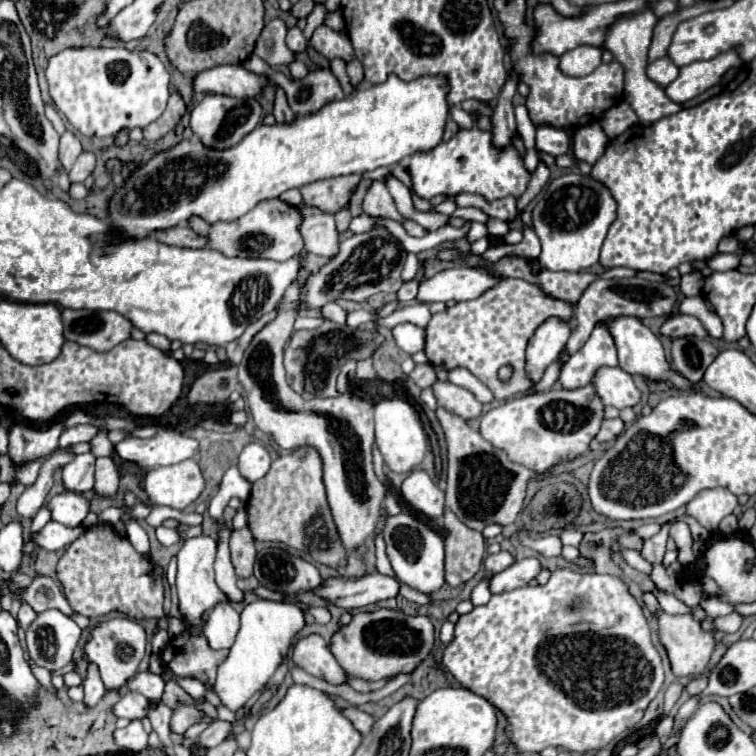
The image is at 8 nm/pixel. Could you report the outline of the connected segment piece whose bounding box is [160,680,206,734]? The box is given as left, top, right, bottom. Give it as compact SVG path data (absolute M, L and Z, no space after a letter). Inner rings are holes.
M166 680L164 694L160 698L162 704L170 706L172 720L170 730L176 734L184 734L192 724L200 724L204 718L204 712L198 710L198 704L204 704L206 698L192 698L184 692L184 688L176 680Z

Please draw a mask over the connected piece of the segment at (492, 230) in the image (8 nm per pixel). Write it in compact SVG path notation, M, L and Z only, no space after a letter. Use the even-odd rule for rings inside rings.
M488 218L486 228L488 228L488 234L490 234L490 236L504 236L504 234L510 230L508 224L502 222L502 220L498 220L498 218Z

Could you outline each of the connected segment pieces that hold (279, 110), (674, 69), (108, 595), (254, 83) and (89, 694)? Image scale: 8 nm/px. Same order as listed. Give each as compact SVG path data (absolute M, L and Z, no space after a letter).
M278 88L278 92L276 92L274 116L276 116L276 122L278 124L288 124L288 122L294 122L296 120L296 114L288 108L288 102L286 102L286 96L284 96L284 90L282 88Z
M664 56L664 58L658 58L658 60L650 62L648 68L646 68L646 74L652 82L666 88L678 76L678 66L674 66L672 60L668 60L668 56Z
M96 524L80 540L72 542L58 562L58 580L74 612L98 618L120 612L132 620L162 618L162 578L150 558L140 556L134 546L112 526Z
M216 66L194 78L196 92L216 92L232 98L256 98L266 86L270 86L268 76L254 74L244 66Z
M88 664L86 678L84 678L84 704L88 708L92 708L92 706L96 706L100 702L100 698L104 694L110 694L110 692L116 692L116 690L110 690L110 688L104 686L96 664Z

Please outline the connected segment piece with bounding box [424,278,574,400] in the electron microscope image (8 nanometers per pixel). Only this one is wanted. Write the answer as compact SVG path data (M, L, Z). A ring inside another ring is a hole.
M500 280L496 286L488 288L482 296L466 302L458 302L446 308L442 314L434 314L426 326L426 356L428 364L440 366L444 370L468 368L480 382L484 382L496 400L512 398L530 386L522 386L522 360L526 344L536 328L548 318L560 316L566 322L574 318L574 308L562 300L546 296L536 284L526 280ZM510 364L514 374L508 384L498 380L498 368Z

